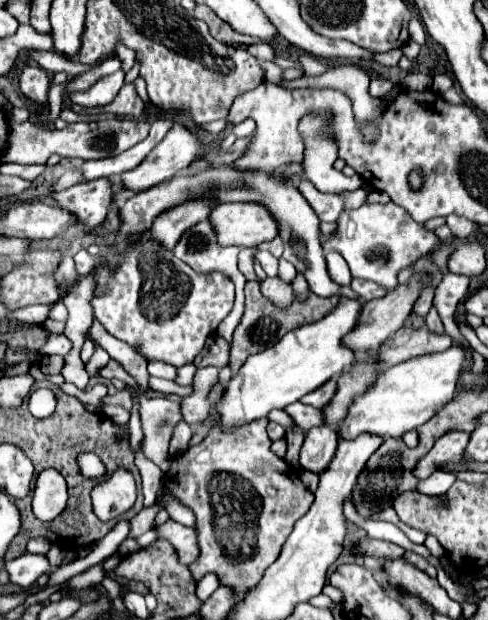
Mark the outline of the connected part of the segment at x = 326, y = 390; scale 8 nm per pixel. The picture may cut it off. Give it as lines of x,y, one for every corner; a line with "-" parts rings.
330,378
328,384
322,384
320,388
316,388
316,392
310,392
308,396
302,396
302,402
310,404
314,408
322,408
336,394
336,382
338,382
338,378

